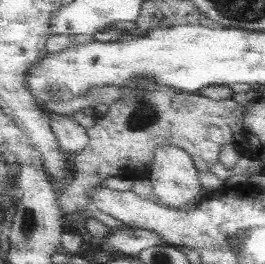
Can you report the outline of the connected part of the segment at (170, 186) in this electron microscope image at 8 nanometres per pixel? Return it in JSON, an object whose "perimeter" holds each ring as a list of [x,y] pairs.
{"perimeter":[[[167,144],[160,147],[156,151],[155,163],[147,172],[160,205],[182,209],[188,202],[200,202],[208,195],[200,182],[200,172],[192,153],[179,146]]]}

